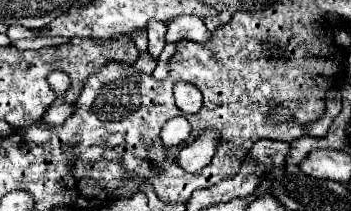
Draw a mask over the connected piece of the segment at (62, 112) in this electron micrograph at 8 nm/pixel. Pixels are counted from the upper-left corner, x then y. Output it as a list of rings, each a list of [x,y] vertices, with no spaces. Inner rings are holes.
[[[56,99],[54,104],[50,105],[50,109],[46,111],[46,119],[42,119],[42,123],[48,125],[60,125],[62,121],[66,121],[66,117],[70,117],[70,113],[74,111],[74,105],[68,104],[64,100]]]

